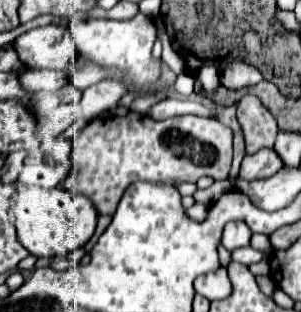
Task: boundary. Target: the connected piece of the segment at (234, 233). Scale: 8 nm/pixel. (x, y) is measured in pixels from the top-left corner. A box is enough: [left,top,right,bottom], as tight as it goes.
[223,221,251,251]

